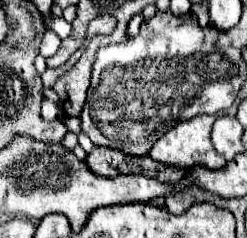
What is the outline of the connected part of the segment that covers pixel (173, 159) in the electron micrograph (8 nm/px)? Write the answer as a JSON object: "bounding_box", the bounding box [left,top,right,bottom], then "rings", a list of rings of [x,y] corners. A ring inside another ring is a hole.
{"bounding_box":[149,114,225,170],"rings":[[[199,114],[193,120],[181,122],[177,124],[173,130],[169,130],[167,134],[163,134],[151,148],[149,156],[161,164],[169,164],[169,166],[179,166],[179,168],[191,168],[195,164],[203,164],[209,166],[213,170],[219,170],[225,166],[225,158],[221,158],[217,154],[217,150],[213,148],[213,144],[209,144],[209,132],[213,122],[217,120],[217,116],[221,114]]]}

